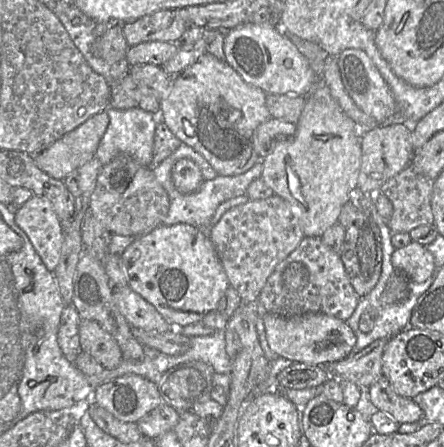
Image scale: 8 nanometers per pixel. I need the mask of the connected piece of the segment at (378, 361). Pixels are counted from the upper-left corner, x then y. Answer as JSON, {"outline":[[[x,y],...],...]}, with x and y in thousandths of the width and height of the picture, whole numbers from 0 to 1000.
{"outline":[[[851,758],[802,792],[791,790],[768,808],[727,821],[743,843],[786,850],[811,868],[833,868],[860,841],[860,799],[876,758]]]}

